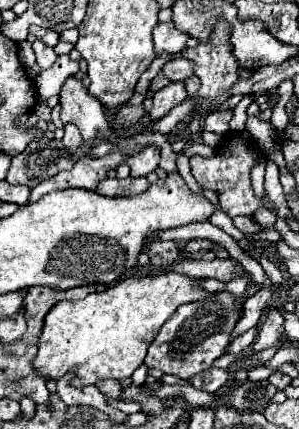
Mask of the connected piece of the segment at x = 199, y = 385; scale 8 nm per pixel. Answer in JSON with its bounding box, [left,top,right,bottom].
[189,367,231,393]

